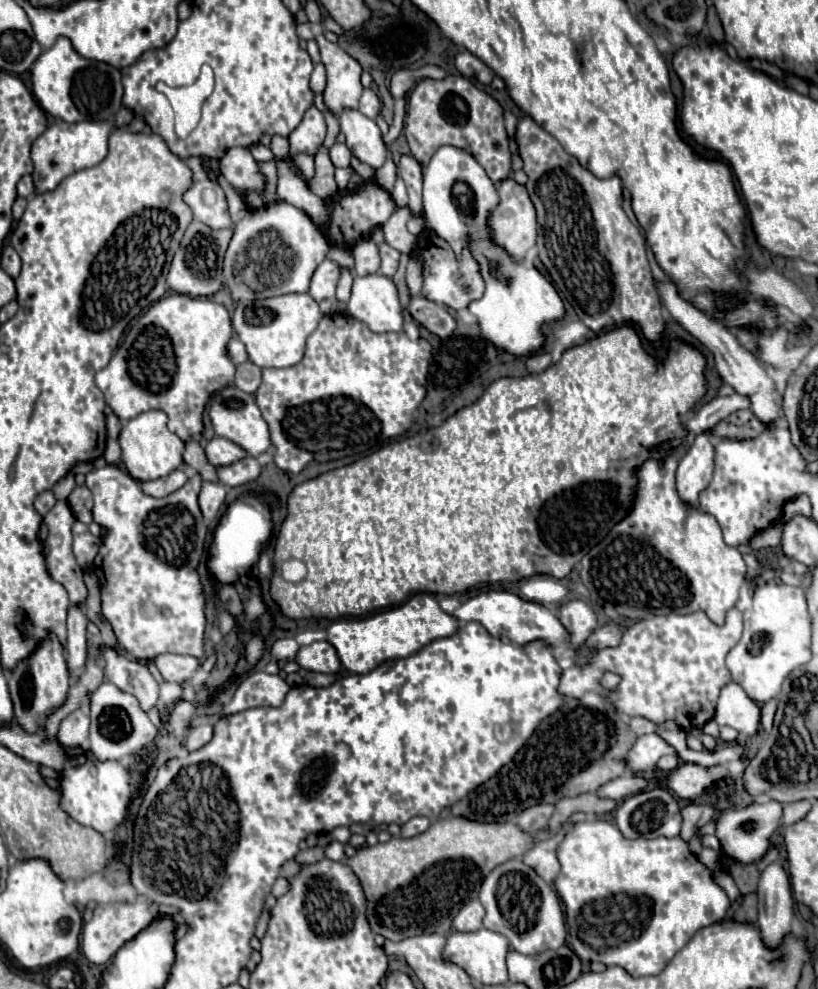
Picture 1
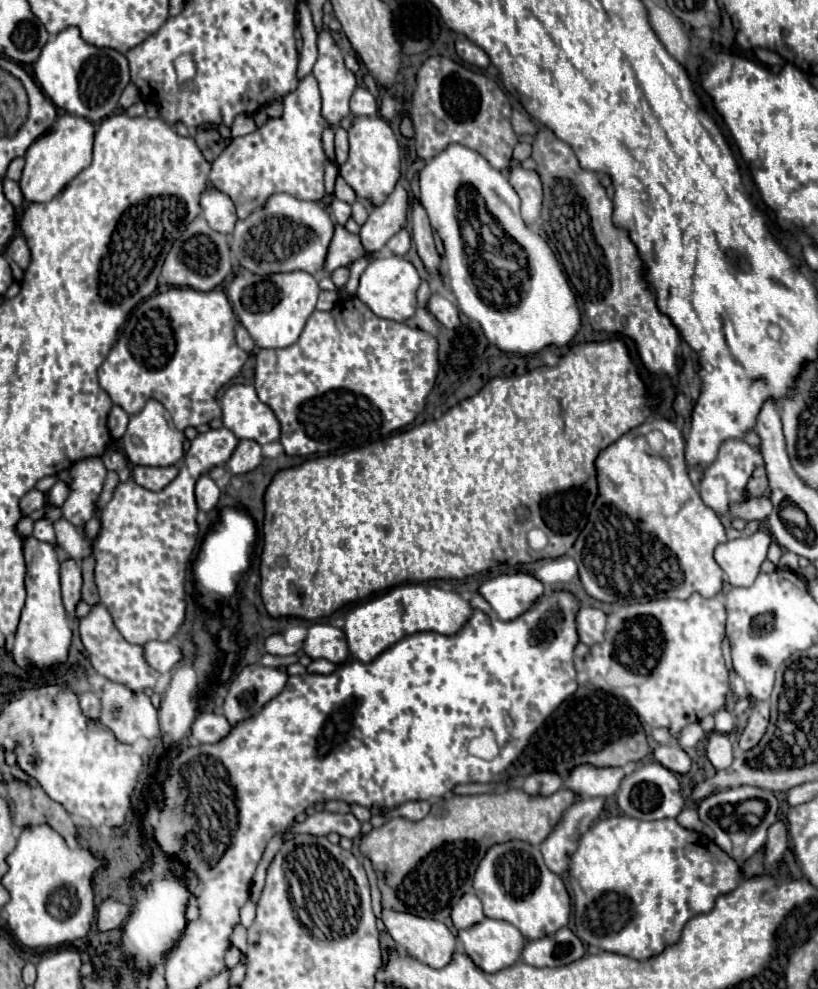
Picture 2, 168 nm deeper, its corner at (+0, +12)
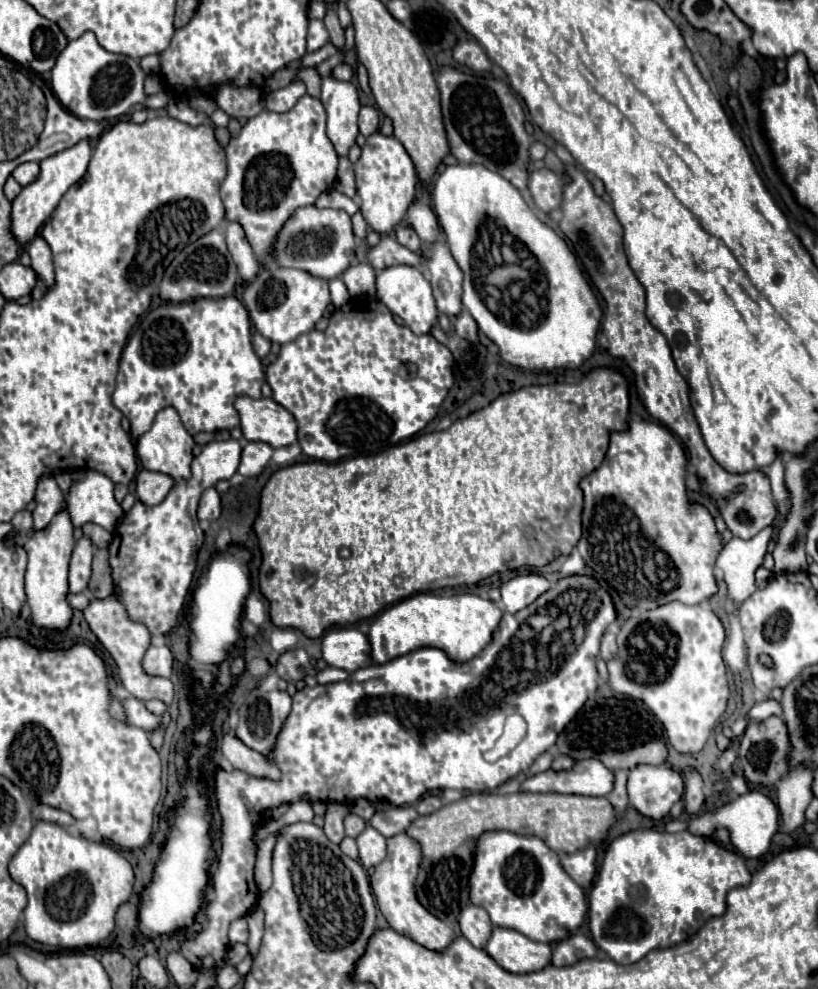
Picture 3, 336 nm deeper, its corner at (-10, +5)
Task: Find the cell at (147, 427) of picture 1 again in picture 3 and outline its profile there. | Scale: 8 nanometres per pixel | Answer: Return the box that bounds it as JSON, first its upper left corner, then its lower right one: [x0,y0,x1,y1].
[137,407,193,479]

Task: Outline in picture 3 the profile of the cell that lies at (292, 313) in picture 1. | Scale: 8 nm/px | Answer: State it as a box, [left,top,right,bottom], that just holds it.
[243,267,329,343]

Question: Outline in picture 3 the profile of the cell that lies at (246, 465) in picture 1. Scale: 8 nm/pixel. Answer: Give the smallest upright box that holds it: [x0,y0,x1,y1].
[239,441,273,477]

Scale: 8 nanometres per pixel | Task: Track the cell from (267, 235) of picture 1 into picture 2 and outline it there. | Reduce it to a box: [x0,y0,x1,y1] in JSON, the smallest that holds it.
[229,194,333,276]

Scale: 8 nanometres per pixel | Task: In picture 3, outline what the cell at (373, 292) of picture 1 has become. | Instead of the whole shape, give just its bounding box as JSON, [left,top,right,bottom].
[377,265,437,335]

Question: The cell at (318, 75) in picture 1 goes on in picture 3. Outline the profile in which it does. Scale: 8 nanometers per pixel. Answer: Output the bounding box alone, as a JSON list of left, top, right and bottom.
[219,95,337,265]

